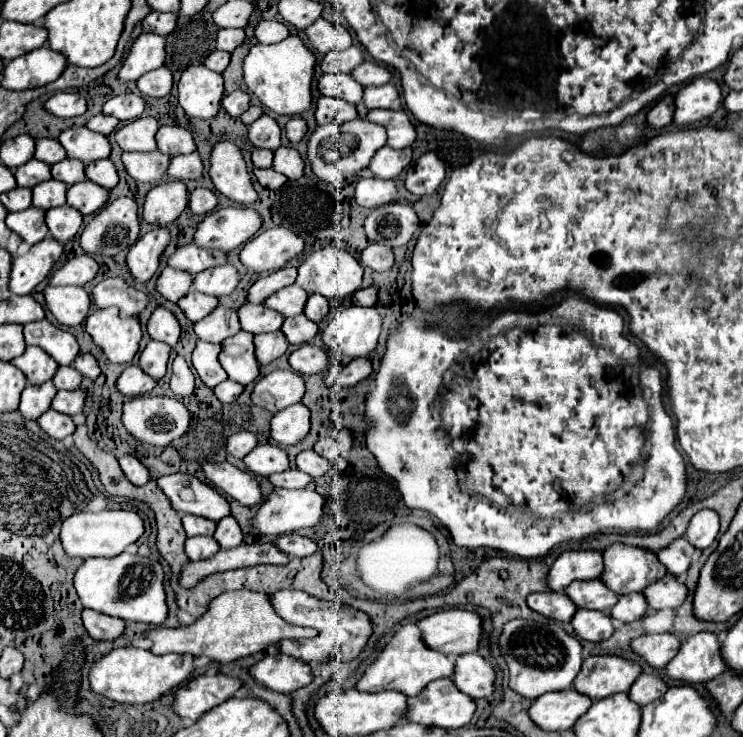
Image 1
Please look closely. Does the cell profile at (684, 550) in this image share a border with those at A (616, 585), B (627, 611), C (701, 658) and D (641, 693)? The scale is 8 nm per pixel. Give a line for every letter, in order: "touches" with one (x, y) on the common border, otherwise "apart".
A: touches (661, 562)
B: apart
C: apart
D: apart

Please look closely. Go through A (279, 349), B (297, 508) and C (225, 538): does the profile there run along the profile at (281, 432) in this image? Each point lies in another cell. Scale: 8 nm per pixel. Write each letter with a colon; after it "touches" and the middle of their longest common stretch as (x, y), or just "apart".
A: apart
B: apart
C: apart

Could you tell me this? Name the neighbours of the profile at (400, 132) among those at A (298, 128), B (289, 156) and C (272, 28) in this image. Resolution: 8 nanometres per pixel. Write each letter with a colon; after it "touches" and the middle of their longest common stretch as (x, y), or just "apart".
A: apart
B: apart
C: apart

